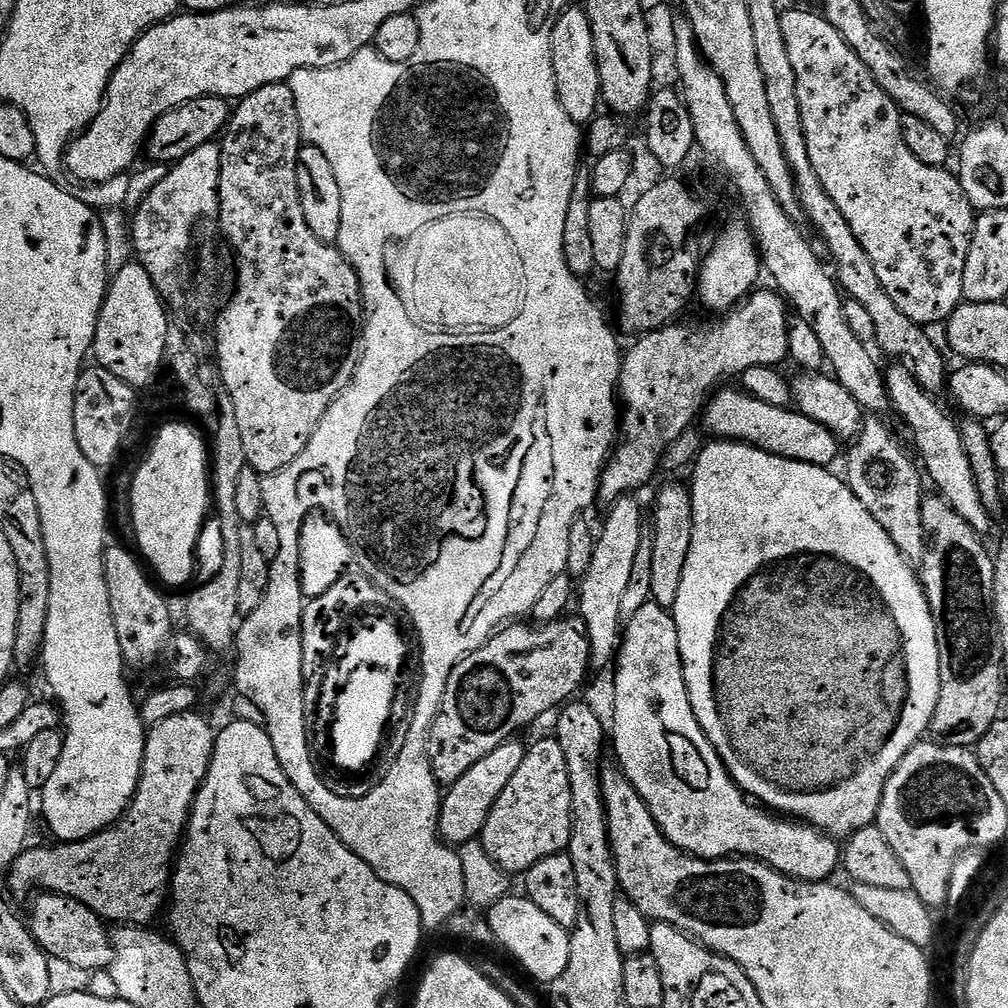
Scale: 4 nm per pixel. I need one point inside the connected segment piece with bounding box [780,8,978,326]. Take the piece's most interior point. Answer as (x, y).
(915, 221)

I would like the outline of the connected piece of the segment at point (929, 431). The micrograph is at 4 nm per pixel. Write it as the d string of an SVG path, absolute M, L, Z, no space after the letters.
M893 363L892 369L884 372L884 385L888 391L891 411L897 412L904 419L906 427L912 431L912 440L916 443L915 455L922 465L923 471L932 479L937 493L955 510L973 530L987 534L992 528L993 517L982 502L982 494L978 494L978 482L974 482L974 470L970 468L970 458L966 454L966 446L962 442L960 427L940 409L940 404L933 393L928 392L901 364Z

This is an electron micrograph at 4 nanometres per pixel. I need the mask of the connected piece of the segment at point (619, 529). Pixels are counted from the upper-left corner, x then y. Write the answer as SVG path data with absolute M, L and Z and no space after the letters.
M635 495L624 496L620 500L616 500L614 503L610 505L607 509L608 517L604 520L604 529L599 529L598 535L596 536L596 549L594 550L594 558L592 559L592 565L590 566L590 570L582 577L582 584L584 586L581 588L579 587L578 590L578 604L580 600L580 616L584 619L584 628L588 631L588 652L592 655L592 664L596 668L604 668L607 666L608 663L611 665L613 661L617 659L618 656L618 649L620 647L620 641L622 639L622 597L624 591L626 590L626 586L630 586L630 573L634 570L634 562L638 558L638 546L640 545L641 541L644 539L646 534L646 512L640 509L640 504L636 501L637 497Z

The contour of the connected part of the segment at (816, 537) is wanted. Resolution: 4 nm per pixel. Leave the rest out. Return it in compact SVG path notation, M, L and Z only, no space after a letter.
M720 440L712 443L716 444L705 443L701 447L700 455L696 457L694 467L691 469L691 472L693 472L690 491L692 493L692 505L694 506L694 530L690 542L690 554L686 558L686 570L682 570L682 586L678 586L678 598L674 602L672 609L670 609L673 618L676 619L678 646L680 647L680 657L684 667L690 706L694 710L706 738L710 738L714 750L722 758L728 773L732 775L732 781L742 789L745 796L759 802L765 809L787 814L800 822L807 822L813 828L819 828L825 834L831 834L836 838L841 838L840 836L848 838L853 832L871 825L875 821L876 811L880 808L884 787L890 778L890 774L894 774L898 762L902 762L902 758L906 758L908 751L925 739L926 733L932 727L934 710L938 706L938 694L940 693L940 655L938 654L938 638L936 637L934 618L928 605L928 595L924 593L924 586L917 569L916 572L912 569L915 567L900 553L898 546L894 546L890 534L886 534L886 530L882 530L882 526L878 526L878 522L874 522L870 510L866 510L866 506L862 506L862 502L858 502L858 498L849 490L847 483L841 477L839 480L832 473L832 470L819 468L806 462L787 460L781 456L764 452L760 448L754 448L751 444L741 444L730 440Z

